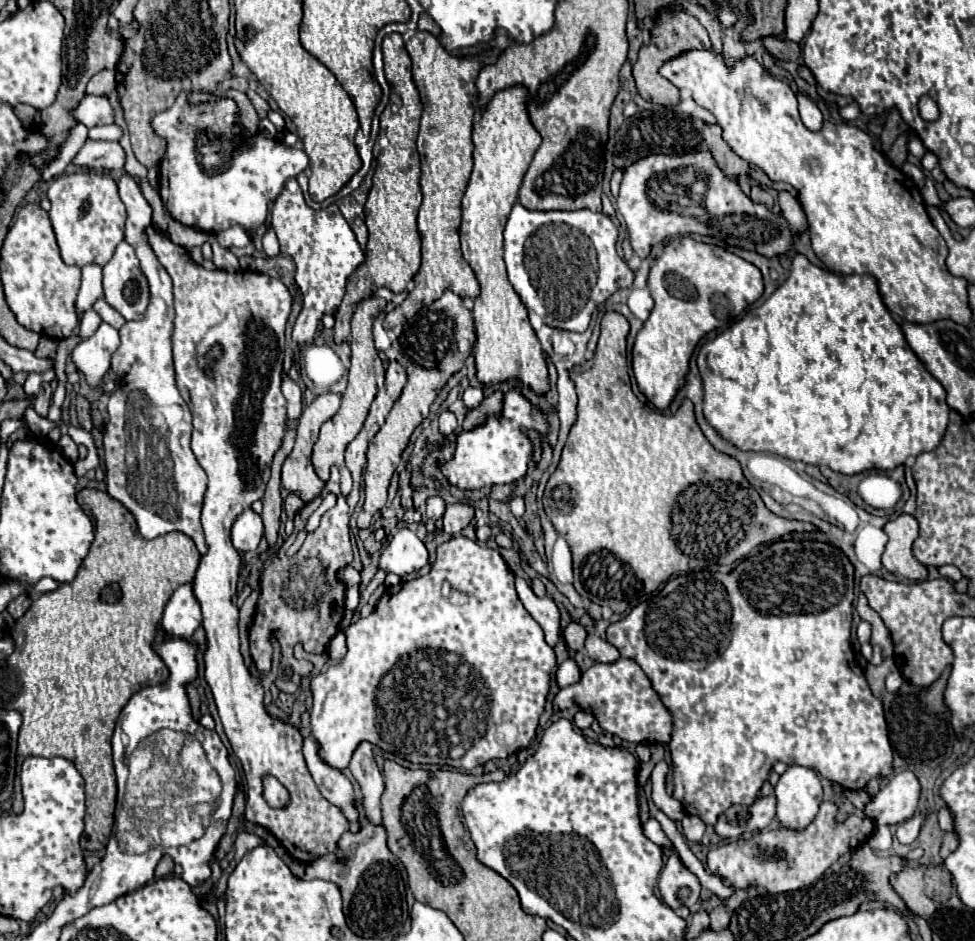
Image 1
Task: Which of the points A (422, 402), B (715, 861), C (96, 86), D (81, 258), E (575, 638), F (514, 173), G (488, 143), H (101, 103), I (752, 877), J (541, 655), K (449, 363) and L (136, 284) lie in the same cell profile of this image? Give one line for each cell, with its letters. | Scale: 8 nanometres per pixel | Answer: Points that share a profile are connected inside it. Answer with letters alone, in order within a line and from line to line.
A K
B I
C
D
E
F G
H
J
L

